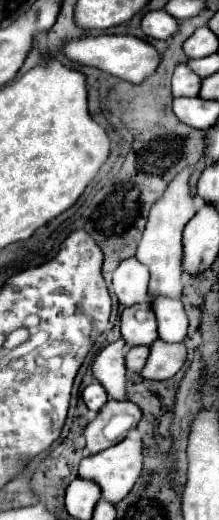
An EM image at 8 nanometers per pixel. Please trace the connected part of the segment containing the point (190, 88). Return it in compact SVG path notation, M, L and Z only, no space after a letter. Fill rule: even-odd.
M186 64L176 66L172 74L172 96L198 96L200 90L200 78L188 70Z

